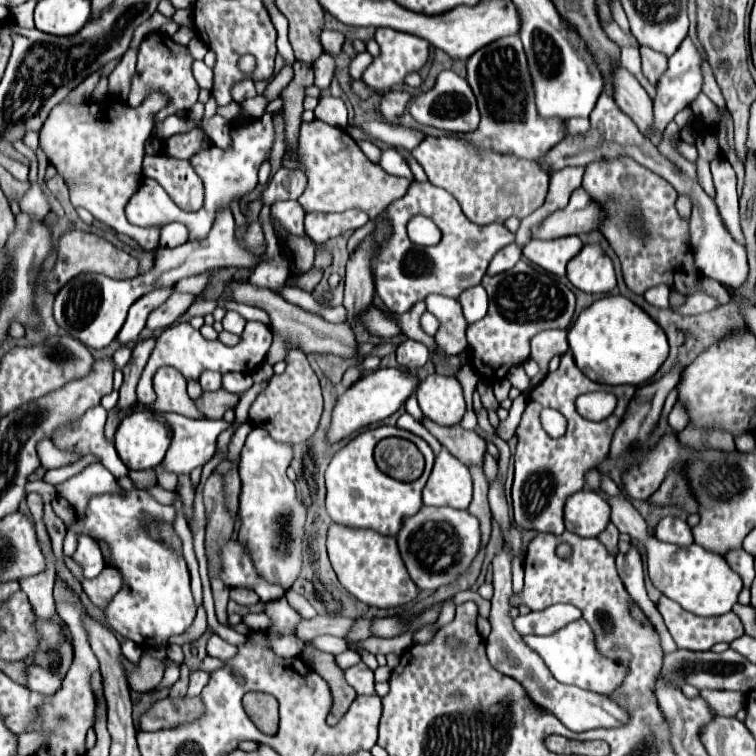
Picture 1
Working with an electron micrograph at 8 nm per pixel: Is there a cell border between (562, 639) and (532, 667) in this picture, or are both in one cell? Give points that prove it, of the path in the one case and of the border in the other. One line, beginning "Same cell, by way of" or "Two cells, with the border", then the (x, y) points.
Two cells, with the border (523, 636), (522, 639), (526, 642), (526, 645), (538, 653), (556, 681), (564, 685), (573, 685), (588, 691), (594, 691), (597, 694), (610, 696)

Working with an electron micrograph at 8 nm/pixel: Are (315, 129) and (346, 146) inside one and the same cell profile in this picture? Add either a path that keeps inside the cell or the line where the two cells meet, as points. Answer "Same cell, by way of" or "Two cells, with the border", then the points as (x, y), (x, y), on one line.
Same cell, by way of (329, 139)

